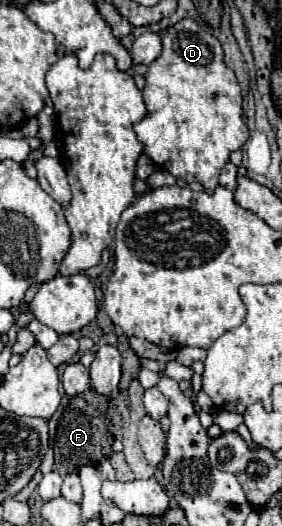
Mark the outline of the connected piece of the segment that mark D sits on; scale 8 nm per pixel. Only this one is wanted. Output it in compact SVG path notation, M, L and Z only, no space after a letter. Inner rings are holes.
M184 18L170 26L162 36L162 54L148 66L144 86L146 116L134 124L138 140L144 144L144 154L162 170L184 182L200 182L210 194L218 186L218 176L228 162L230 152L240 150L248 140L248 128L242 120L242 94L234 70L226 68L220 42L204 30L196 20Z

